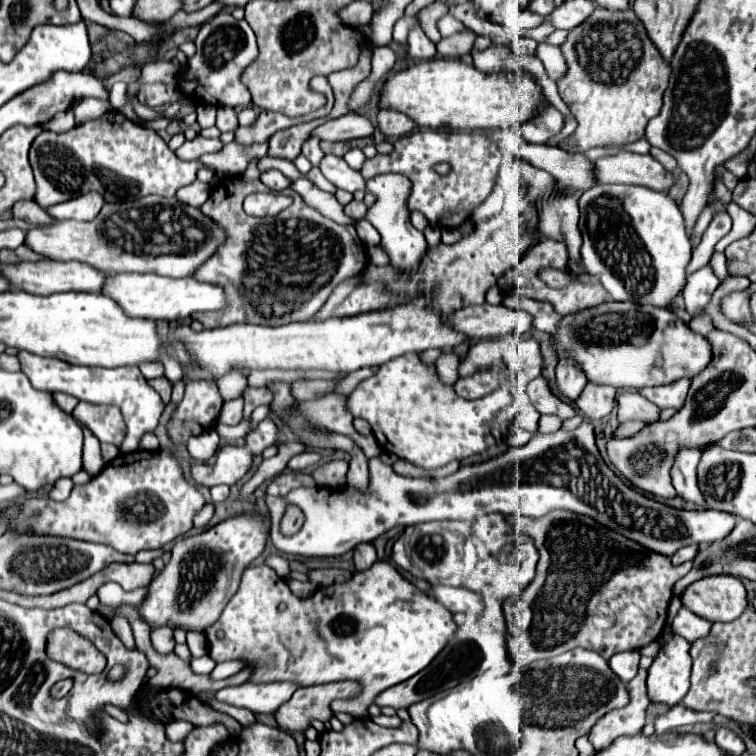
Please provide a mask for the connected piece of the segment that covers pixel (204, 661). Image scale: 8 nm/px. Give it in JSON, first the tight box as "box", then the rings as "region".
{"box":[190,656,216,674],"region":[[[200,656],[200,658],[190,658],[190,668],[194,674],[210,674],[214,670],[216,662],[210,656]]]}

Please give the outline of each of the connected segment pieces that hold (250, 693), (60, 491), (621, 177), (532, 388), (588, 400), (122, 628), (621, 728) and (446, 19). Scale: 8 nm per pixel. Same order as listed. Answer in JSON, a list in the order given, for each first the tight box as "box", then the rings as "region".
[{"box":[198,682,296,714],"region":[[[244,682],[240,686],[228,686],[218,692],[204,692],[198,694],[200,700],[208,700],[210,696],[216,696],[222,702],[228,702],[232,706],[248,708],[254,714],[274,714],[296,690],[292,682],[270,682],[270,684],[252,684]]]},{"box":[48,478,74,500],"region":[[[60,478],[58,482],[54,482],[54,486],[52,486],[52,490],[48,492],[48,496],[50,496],[52,500],[64,500],[64,498],[70,496],[72,488],[74,488],[72,478]]]},{"box":[596,152,674,192],"region":[[[622,152],[618,156],[602,158],[596,162],[596,174],[600,184],[638,184],[656,192],[668,192],[674,186],[674,174],[664,170],[664,166],[650,154]]]},{"box":[526,376,576,420],"region":[[[542,376],[534,378],[534,380],[528,384],[526,392],[528,392],[530,402],[534,404],[534,408],[536,408],[540,414],[554,414],[554,416],[558,416],[558,418],[562,418],[562,420],[568,420],[568,418],[572,418],[572,416],[576,414],[572,406],[568,406],[566,402],[562,402],[560,398],[556,398],[556,396],[550,392],[548,382],[546,382]]]},{"box":[576,382,616,420],"region":[[[588,382],[580,398],[576,400],[576,406],[586,418],[600,420],[612,412],[614,396],[616,396],[614,386],[598,386],[598,384]]]},{"box":[110,618,134,650],"region":[[[112,618],[110,620],[110,626],[114,630],[114,634],[122,640],[122,644],[126,644],[130,650],[134,648],[134,638],[132,638],[132,630],[130,630],[130,624],[126,618]]]},{"box":[588,670,650,750],"region":[[[638,670],[636,678],[626,684],[626,690],[630,694],[630,702],[626,708],[610,710],[610,714],[604,714],[592,726],[588,738],[596,750],[602,750],[610,746],[618,736],[634,736],[642,730],[646,724],[646,706],[650,704],[650,698],[646,694],[646,670]]]},{"box":[438,14,464,38],"region":[[[446,14],[446,16],[442,16],[442,18],[438,20],[438,30],[440,30],[442,38],[446,38],[446,36],[450,36],[450,34],[462,32],[462,30],[464,30],[464,24],[462,24],[462,22],[458,22],[454,16]]]}]

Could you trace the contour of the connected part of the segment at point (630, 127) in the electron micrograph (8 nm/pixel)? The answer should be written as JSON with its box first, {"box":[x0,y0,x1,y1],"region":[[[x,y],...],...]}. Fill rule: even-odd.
{"box":[558,8,670,154],"region":[[[596,8],[594,14],[570,30],[568,40],[562,44],[562,54],[568,64],[566,76],[558,82],[558,92],[562,100],[566,102],[568,110],[574,114],[578,120],[578,128],[574,130],[572,136],[562,140],[560,150],[568,154],[584,154],[592,148],[600,146],[626,146],[644,136],[644,128],[650,118],[658,116],[662,108],[662,94],[668,88],[668,76],[670,76],[670,66],[664,62],[656,46],[650,42],[646,28],[638,20],[632,8],[628,10],[606,10],[606,8]]]}

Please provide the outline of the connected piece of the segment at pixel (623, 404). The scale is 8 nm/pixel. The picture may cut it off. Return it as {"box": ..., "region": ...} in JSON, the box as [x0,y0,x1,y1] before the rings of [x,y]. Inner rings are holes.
{"box":[618,392,660,422],"region":[[[626,392],[618,396],[618,420],[638,420],[638,422],[656,422],[660,416],[660,408],[650,400],[642,398],[638,392]]]}

